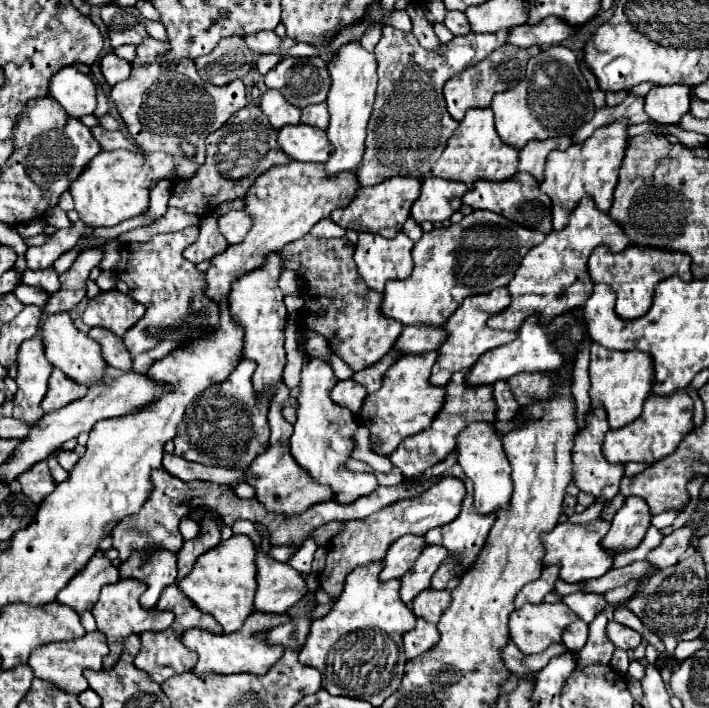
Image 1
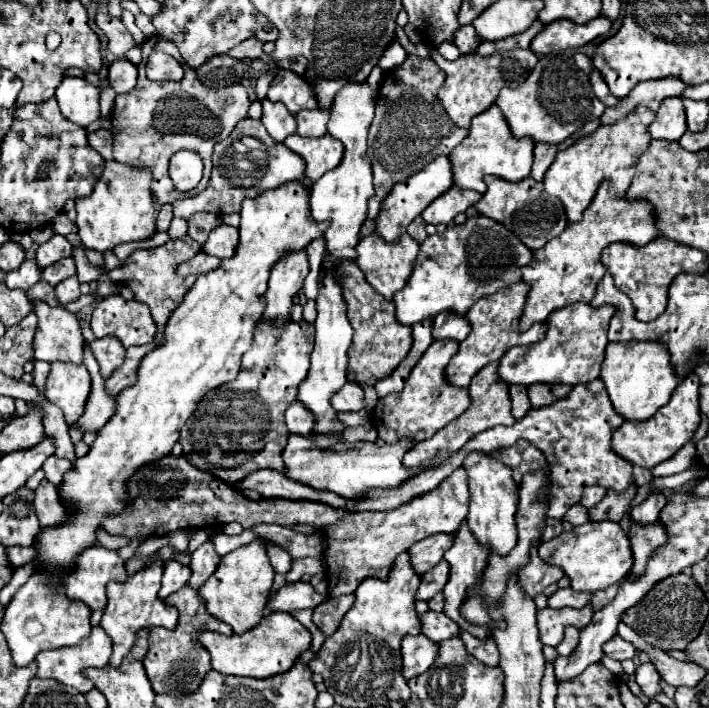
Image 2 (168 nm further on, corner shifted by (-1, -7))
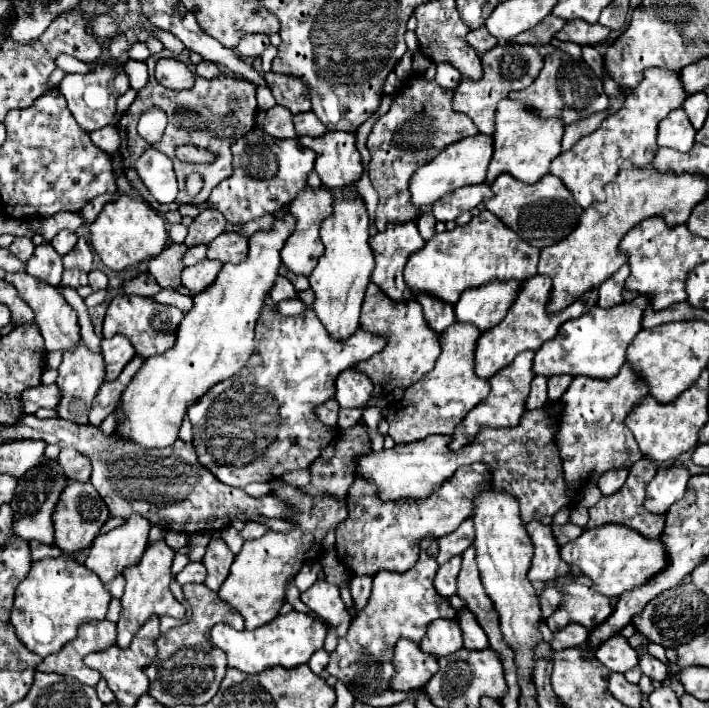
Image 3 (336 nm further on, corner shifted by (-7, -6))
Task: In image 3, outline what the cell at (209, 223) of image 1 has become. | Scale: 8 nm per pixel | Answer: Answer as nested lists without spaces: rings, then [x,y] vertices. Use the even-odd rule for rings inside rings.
[[[202,259],[196,265],[190,265],[182,271],[182,285],[188,287],[192,291],[192,295],[196,295],[214,281],[220,267],[222,267],[222,263],[218,263],[218,261]]]

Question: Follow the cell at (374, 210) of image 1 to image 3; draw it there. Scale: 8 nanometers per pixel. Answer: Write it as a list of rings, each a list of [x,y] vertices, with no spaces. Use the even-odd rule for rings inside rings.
[[[478,133],[474,137],[466,137],[454,145],[448,145],[446,149],[442,149],[442,153],[432,159],[430,163],[422,165],[414,177],[410,177],[410,199],[412,199],[412,205],[416,209],[422,209],[422,207],[428,207],[432,205],[434,201],[442,199],[444,195],[464,187],[464,185],[474,185],[474,183],[484,183],[484,181],[478,181],[478,179],[484,179],[486,177],[486,167],[490,163],[490,155],[492,155],[492,147],[490,147],[490,135],[484,135],[484,133]]]

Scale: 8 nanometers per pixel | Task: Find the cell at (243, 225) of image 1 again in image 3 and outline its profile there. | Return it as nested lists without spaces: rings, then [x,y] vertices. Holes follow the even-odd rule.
[[[224,231],[208,245],[208,259],[218,259],[222,263],[242,263],[246,255],[248,239],[236,231]]]

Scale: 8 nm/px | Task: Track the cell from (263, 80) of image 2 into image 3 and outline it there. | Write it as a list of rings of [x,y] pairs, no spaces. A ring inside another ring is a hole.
[[[268,86],[257,87],[256,99],[260,110],[268,111],[268,109],[276,105],[275,98]]]

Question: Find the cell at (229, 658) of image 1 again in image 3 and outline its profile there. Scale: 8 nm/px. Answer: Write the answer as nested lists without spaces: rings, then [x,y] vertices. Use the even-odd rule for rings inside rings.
[[[290,611],[288,615],[278,615],[278,619],[272,619],[270,623],[254,629],[254,631],[236,631],[230,625],[218,623],[210,631],[212,645],[222,649],[228,657],[228,667],[238,669],[242,673],[262,673],[276,665],[284,669],[294,669],[302,663],[308,663],[310,655],[318,649],[322,649],[326,639],[326,627],[320,619],[314,619],[310,615]]]

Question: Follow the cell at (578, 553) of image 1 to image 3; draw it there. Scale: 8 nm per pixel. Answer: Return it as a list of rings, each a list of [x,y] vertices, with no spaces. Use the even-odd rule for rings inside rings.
[[[616,523],[584,529],[578,539],[560,547],[560,557],[568,565],[578,565],[582,573],[592,581],[592,587],[606,597],[618,597],[624,591],[646,583],[646,579],[650,579],[650,575],[656,575],[666,563],[666,551],[660,539],[642,539],[642,535],[636,531],[630,531],[628,527]]]

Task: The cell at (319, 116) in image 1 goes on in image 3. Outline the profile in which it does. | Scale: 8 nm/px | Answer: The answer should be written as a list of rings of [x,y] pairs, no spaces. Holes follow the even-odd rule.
[[[314,111],[294,115],[294,127],[298,135],[308,135],[308,137],[322,137],[328,131],[326,125],[322,125],[322,121],[314,115]]]

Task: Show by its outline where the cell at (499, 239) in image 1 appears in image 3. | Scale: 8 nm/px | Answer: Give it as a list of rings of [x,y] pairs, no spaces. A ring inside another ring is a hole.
[[[480,211],[468,225],[436,233],[430,241],[426,241],[422,251],[416,251],[408,259],[404,267],[404,281],[414,295],[424,293],[444,303],[456,303],[462,291],[482,287],[494,279],[526,281],[534,277],[538,255],[540,251],[536,247],[522,241],[494,213]]]

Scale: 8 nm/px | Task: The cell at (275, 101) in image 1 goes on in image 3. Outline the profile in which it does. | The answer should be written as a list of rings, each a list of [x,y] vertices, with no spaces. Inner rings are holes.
[[[274,105],[272,109],[266,111],[266,119],[260,129],[278,139],[296,139],[298,137],[294,123],[292,123],[292,113],[286,111],[286,107],[282,107],[282,105]]]

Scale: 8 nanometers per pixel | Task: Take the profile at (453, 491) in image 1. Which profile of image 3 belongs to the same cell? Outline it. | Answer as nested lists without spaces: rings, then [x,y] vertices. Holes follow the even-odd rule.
[[[472,463],[466,467],[460,467],[450,479],[440,483],[432,495],[426,499],[396,499],[396,501],[382,501],[378,495],[374,495],[374,487],[366,483],[364,479],[356,479],[348,491],[348,519],[342,521],[336,527],[336,553],[340,563],[354,575],[376,575],[378,571],[406,571],[410,569],[418,559],[418,543],[426,537],[440,539],[452,531],[458,529],[462,521],[466,521],[472,515],[472,499],[484,489],[484,485],[490,481],[490,469],[484,463]]]

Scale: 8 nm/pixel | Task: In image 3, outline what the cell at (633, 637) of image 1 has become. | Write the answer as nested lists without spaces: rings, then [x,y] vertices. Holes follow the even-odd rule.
[[[614,635],[606,643],[602,643],[602,647],[598,647],[598,651],[596,651],[596,657],[610,671],[618,671],[618,673],[624,673],[630,667],[638,665],[638,653],[636,653],[636,649],[632,649],[628,645],[628,639],[622,637],[622,635]]]

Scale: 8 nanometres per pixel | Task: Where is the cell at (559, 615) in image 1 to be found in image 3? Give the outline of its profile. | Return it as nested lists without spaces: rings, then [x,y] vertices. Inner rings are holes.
[[[568,575],[564,581],[558,579],[556,585],[560,591],[566,591],[566,603],[562,603],[562,607],[558,607],[558,611],[546,619],[546,625],[552,631],[560,631],[572,621],[582,623],[586,629],[592,629],[612,613],[610,599],[590,589],[590,579],[584,575],[578,579],[572,579]]]

